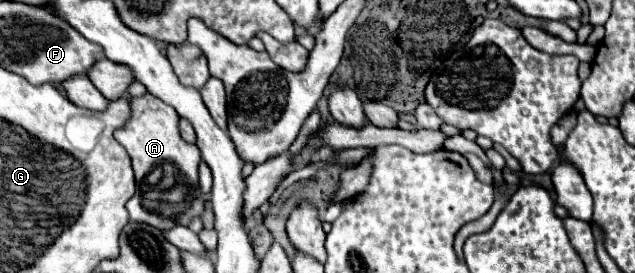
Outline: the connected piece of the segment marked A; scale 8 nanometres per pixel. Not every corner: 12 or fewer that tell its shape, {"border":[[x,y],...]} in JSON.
{"border":[[132,98],[114,138],[132,158],[132,222],[188,226],[204,212],[202,156],[172,106]]}

